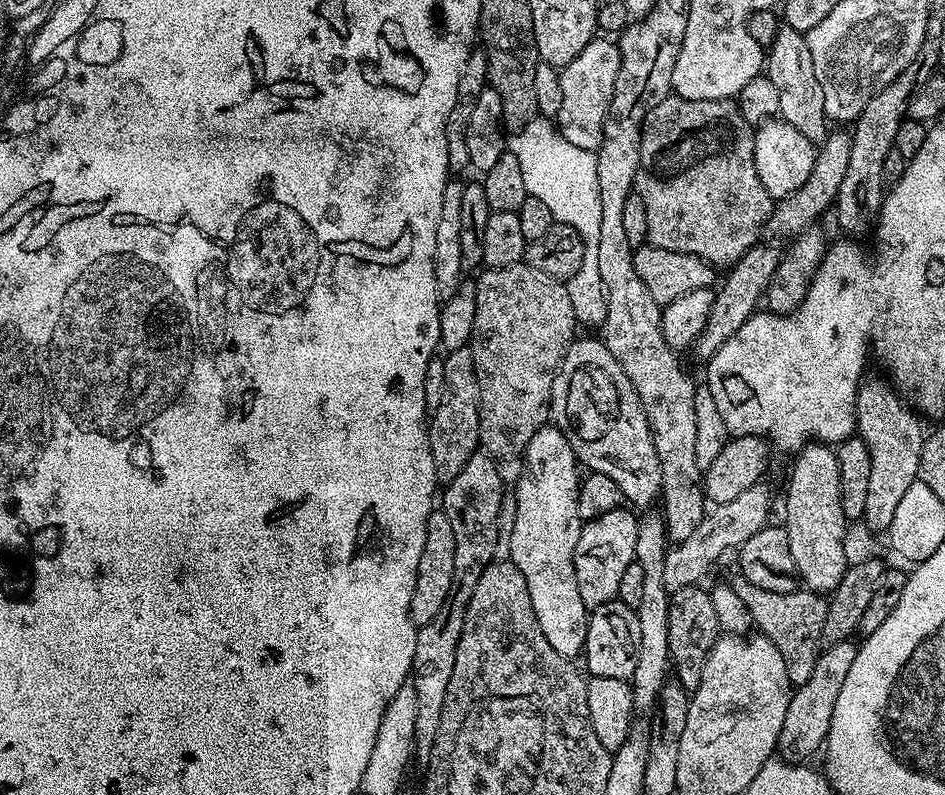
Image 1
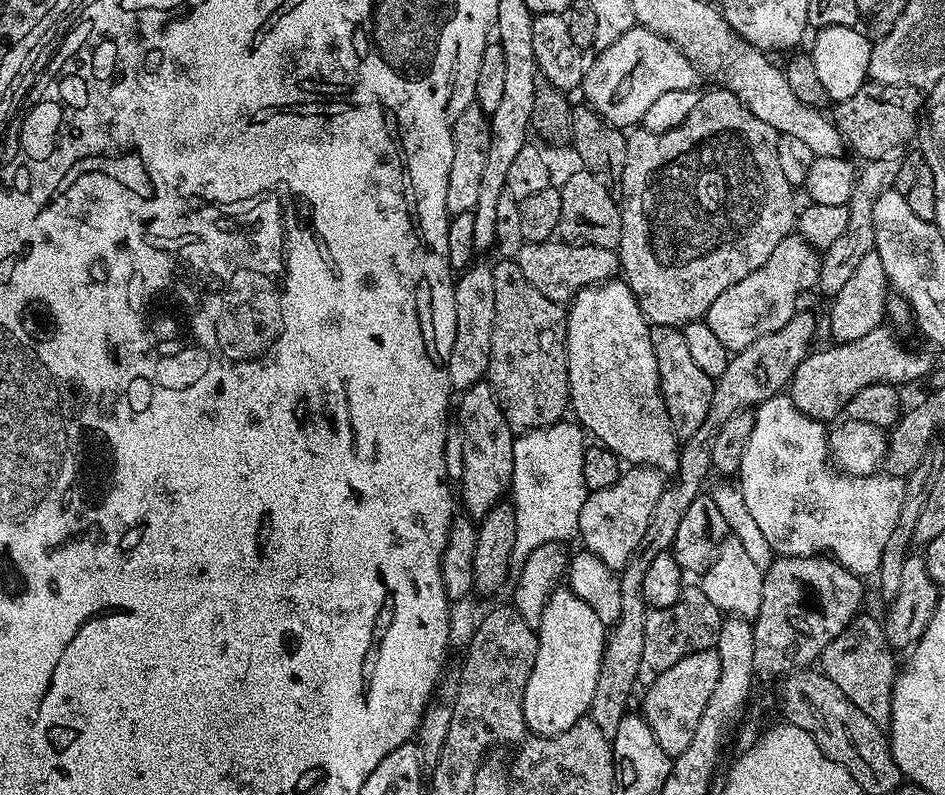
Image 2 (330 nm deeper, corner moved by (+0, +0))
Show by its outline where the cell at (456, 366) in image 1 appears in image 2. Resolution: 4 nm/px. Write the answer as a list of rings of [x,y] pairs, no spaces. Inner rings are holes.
[[[473,263],[459,273],[455,281],[456,329],[454,346],[448,359],[448,373],[453,389],[463,390],[485,379],[490,362],[490,338],[494,334],[494,278],[492,269],[486,263]]]

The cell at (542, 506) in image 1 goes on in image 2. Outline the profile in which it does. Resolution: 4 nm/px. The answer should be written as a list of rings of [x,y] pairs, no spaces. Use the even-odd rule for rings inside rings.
[[[558,586],[542,610],[536,634],[538,650],[524,691],[524,717],[536,736],[557,736],[589,715],[606,641],[606,625],[579,592]]]

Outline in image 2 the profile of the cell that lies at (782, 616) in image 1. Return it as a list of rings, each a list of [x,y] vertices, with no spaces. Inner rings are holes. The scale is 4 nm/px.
[[[857,614],[848,629],[826,646],[818,664],[824,675],[832,679],[834,686],[838,686],[838,690],[842,690],[842,694],[846,694],[846,698],[850,698],[850,702],[870,718],[870,722],[887,726],[892,722],[892,686],[896,683],[898,663],[892,657],[893,649],[884,636],[883,623],[864,615]]]

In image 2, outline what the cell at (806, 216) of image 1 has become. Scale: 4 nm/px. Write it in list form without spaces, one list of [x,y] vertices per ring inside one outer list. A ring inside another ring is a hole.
[[[866,82],[854,94],[854,98],[846,98],[835,105],[834,123],[847,147],[853,148],[864,160],[882,158],[887,152],[903,149],[908,139],[915,137],[926,103],[921,89],[914,86],[898,86],[897,84],[878,84]]]

